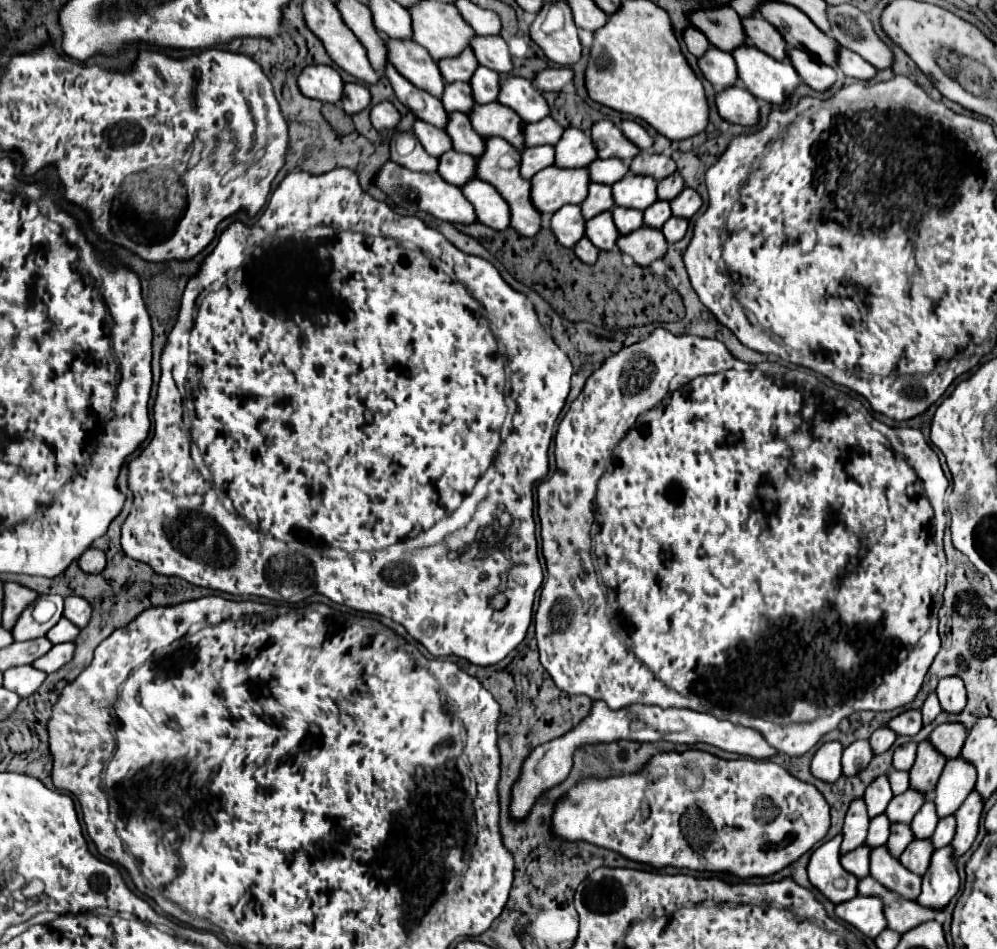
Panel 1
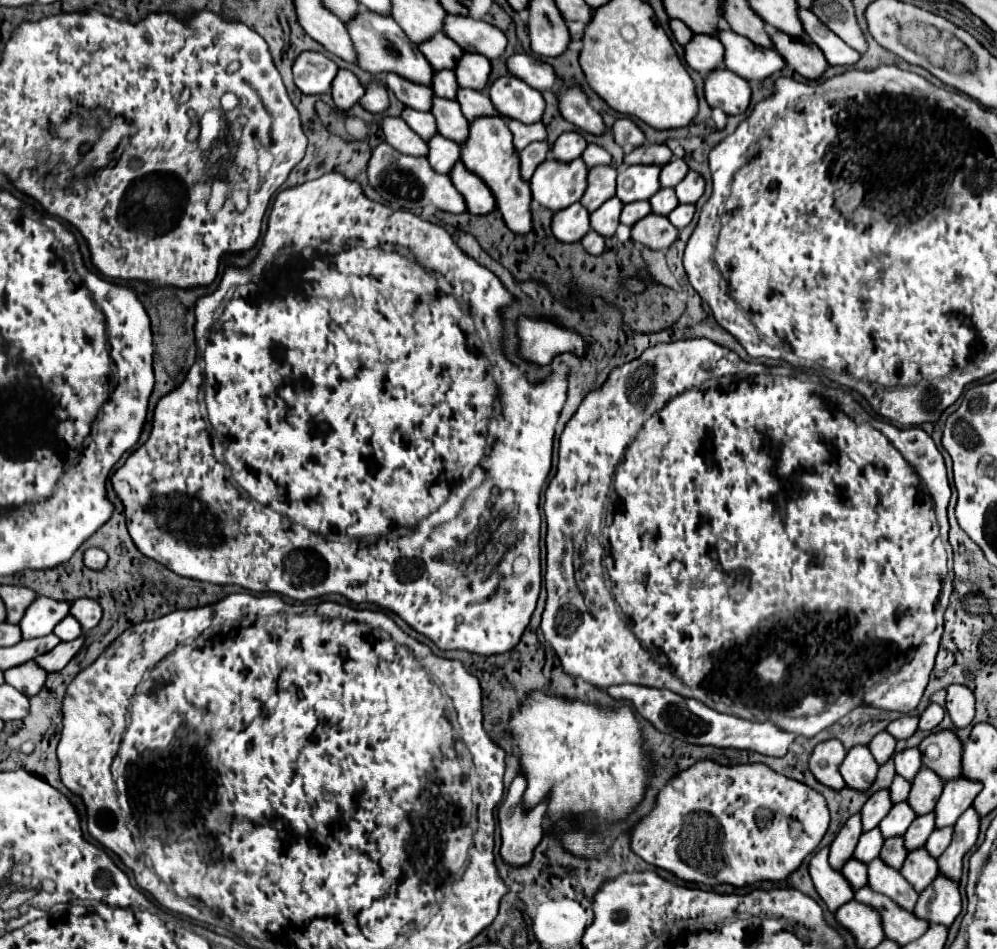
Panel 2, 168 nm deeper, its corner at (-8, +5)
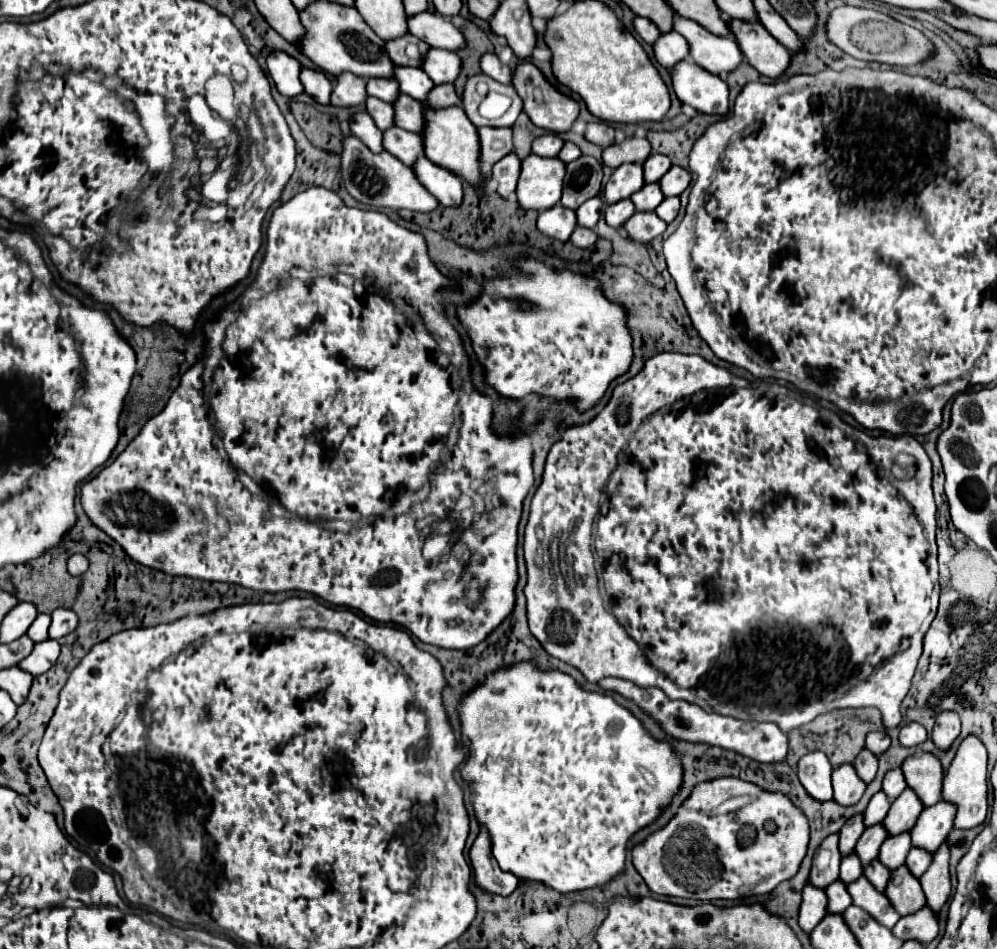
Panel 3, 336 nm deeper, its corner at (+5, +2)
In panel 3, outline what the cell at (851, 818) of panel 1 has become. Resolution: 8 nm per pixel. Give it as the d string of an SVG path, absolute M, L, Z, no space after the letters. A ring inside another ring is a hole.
M838 834L828 836L814 854L814 864L810 872L810 884L816 888L828 888L832 882L838 880L838 866L840 866L840 852L838 852Z

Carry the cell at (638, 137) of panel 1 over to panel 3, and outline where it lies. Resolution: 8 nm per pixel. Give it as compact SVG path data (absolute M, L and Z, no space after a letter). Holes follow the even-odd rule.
M590 122L586 126L586 132L584 132L584 138L592 144L598 144L602 148L610 146L614 142L614 128L604 124L604 122Z

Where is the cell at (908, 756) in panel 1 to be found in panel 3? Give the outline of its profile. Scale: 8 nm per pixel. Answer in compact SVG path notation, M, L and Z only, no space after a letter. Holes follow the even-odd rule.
M900 768L896 770L890 770L886 776L884 776L884 786L882 786L884 794L890 798L890 800L896 800L904 790L906 790L906 782L904 782L904 776L900 772Z

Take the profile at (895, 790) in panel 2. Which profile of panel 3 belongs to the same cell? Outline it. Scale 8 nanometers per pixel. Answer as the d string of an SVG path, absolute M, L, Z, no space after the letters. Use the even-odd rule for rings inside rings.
M878 792L878 794L870 800L868 808L864 810L864 826L870 828L870 826L880 824L880 822L886 818L888 808L890 808L890 800L888 800L888 796L886 796L884 792Z

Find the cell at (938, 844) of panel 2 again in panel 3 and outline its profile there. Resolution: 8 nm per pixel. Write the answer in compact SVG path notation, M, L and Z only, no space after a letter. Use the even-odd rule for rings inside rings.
M912 848L906 856L906 866L916 878L920 878L928 870L930 862L932 862L930 852L922 852L922 848Z

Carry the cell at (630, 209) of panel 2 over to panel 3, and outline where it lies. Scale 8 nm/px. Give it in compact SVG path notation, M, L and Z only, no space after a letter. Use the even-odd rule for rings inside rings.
M630 198L620 200L620 202L616 202L616 204L610 204L610 206L606 208L606 224L612 226L612 228L620 228L620 226L624 226L624 222L626 222L634 212L636 212L636 208L634 208L634 204L632 204Z

